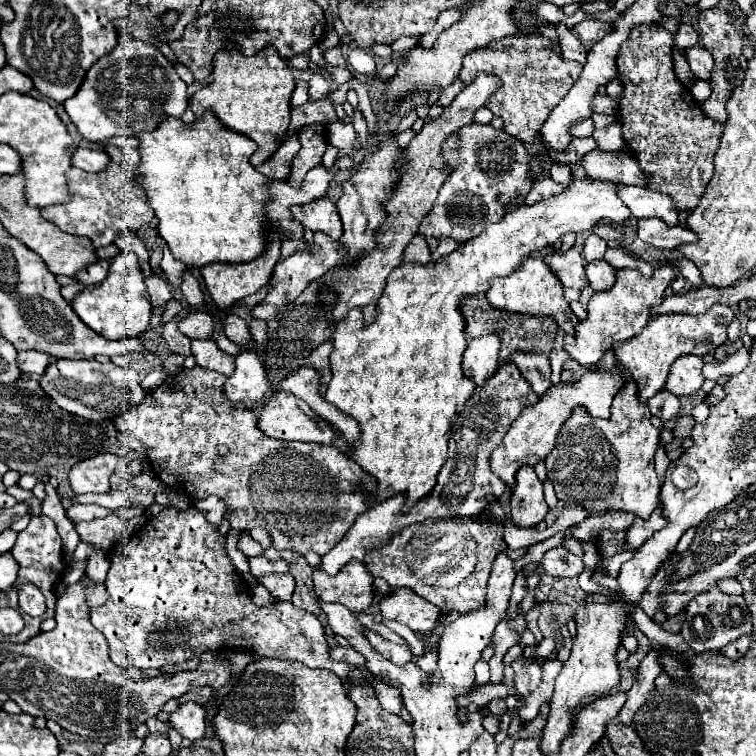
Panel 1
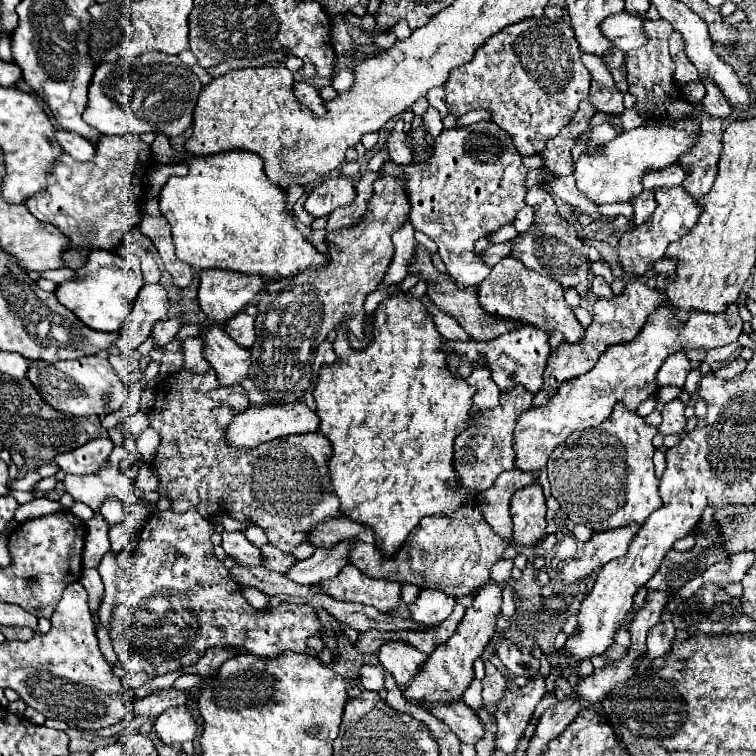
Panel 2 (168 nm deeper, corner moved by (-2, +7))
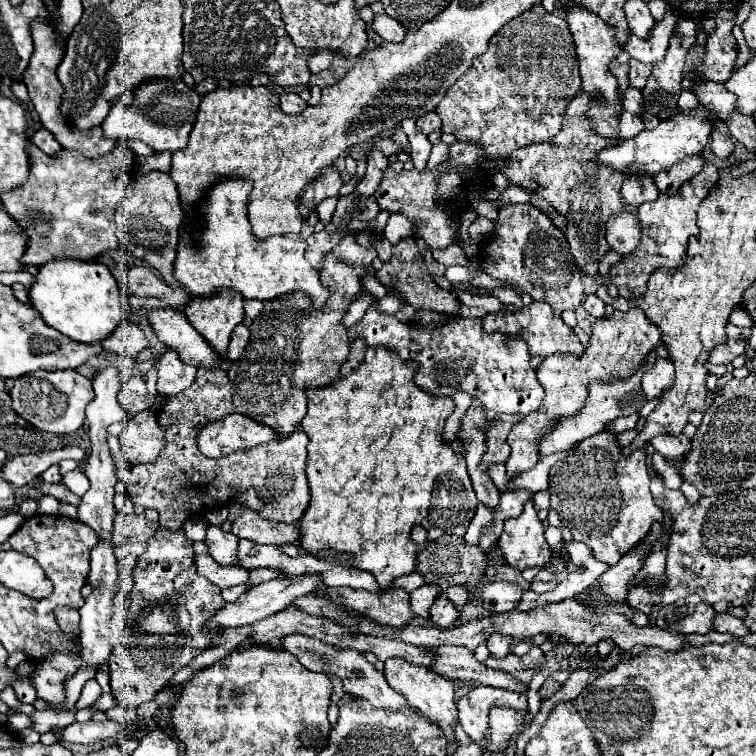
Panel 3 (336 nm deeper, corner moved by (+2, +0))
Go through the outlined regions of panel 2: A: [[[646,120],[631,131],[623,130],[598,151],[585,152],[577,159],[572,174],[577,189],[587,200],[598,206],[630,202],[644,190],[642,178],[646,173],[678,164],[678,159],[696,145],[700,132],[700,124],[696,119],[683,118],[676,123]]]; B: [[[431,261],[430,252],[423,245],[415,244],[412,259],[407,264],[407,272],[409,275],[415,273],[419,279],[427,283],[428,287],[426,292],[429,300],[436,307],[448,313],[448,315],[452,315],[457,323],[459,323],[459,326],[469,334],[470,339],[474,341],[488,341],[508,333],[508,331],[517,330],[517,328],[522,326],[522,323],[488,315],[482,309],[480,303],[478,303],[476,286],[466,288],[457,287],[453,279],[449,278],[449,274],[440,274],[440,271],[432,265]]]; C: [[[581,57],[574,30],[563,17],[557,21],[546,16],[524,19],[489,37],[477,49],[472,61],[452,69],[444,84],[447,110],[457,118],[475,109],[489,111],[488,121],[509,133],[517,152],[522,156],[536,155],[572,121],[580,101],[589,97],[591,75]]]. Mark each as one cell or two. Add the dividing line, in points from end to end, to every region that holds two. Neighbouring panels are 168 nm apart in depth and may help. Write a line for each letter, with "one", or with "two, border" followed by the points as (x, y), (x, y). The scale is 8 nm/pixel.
A: one
B: one
C: one

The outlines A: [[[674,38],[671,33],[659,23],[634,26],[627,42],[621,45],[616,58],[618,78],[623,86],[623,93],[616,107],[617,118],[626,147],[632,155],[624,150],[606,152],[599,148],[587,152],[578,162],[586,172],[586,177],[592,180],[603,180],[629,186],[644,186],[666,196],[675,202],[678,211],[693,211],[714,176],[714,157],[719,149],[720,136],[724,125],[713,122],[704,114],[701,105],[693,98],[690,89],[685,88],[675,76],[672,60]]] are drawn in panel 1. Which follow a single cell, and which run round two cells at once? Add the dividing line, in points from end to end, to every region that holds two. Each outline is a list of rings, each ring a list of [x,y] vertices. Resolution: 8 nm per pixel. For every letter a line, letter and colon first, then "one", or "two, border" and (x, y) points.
A: two, border (631, 156), (645, 174), (646, 182), (644, 187)

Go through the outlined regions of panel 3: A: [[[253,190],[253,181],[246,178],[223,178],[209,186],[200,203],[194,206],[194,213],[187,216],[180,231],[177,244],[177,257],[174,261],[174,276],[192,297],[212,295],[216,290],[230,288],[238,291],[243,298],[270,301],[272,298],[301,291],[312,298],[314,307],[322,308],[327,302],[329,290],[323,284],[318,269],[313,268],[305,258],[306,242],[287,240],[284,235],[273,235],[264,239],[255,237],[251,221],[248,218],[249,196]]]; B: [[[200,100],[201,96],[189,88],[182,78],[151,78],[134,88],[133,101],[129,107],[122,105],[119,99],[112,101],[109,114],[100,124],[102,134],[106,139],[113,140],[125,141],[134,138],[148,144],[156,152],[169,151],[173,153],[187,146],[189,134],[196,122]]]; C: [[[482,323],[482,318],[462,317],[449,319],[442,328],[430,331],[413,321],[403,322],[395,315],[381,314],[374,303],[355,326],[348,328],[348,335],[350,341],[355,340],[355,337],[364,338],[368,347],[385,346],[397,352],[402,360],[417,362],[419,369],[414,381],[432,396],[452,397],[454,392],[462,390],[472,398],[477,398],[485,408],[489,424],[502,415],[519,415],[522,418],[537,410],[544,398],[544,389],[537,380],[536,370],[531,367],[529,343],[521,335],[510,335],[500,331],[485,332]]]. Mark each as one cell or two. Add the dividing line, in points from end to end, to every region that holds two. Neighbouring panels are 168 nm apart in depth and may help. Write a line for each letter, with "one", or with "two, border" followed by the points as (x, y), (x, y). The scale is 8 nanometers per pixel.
A: one
B: one
C: one

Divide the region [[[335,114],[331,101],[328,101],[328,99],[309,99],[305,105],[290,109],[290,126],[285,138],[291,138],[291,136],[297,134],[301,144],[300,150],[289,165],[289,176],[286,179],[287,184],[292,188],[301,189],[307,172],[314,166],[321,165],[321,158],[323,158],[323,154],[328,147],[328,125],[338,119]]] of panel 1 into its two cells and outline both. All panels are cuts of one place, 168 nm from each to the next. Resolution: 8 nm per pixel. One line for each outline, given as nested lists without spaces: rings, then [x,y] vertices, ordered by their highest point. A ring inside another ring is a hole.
[[[328,99],[310,100],[305,105],[290,109],[290,126],[285,138],[291,138],[307,125],[336,122],[338,117]]]
[[[314,123],[297,132],[300,150],[289,165],[287,184],[301,189],[305,175],[314,166],[321,165],[321,158],[328,147],[328,123]]]

